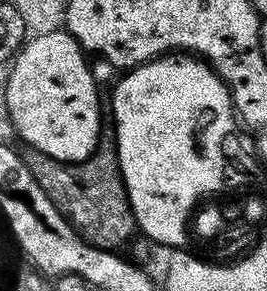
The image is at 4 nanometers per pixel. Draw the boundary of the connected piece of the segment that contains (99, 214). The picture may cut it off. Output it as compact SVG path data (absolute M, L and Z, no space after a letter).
M100 90L100 139L89 158L81 162L59 162L41 150L31 148L23 151L22 157L30 176L38 180L38 188L63 212L68 223L76 229L92 246L99 250L119 251L137 233L136 217L126 192L122 168L118 160L118 140L116 139L116 121L112 113L112 90Z

